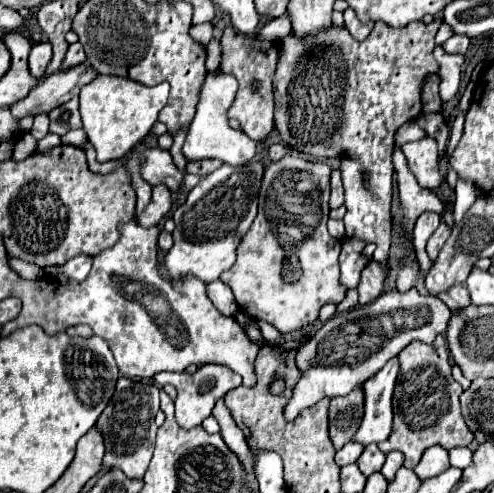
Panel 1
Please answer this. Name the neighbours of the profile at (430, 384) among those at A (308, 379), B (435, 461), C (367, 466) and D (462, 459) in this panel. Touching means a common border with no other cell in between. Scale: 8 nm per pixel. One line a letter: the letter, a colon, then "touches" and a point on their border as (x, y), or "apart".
A: touches (421, 341)
B: touches (430, 447)
C: touches (380, 449)
D: touches (458, 446)

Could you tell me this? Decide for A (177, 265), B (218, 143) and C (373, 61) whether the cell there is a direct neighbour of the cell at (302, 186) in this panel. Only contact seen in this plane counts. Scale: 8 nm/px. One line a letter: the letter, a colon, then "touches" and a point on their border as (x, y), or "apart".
A: touches (251, 224)
B: apart
C: touches (302, 154)

